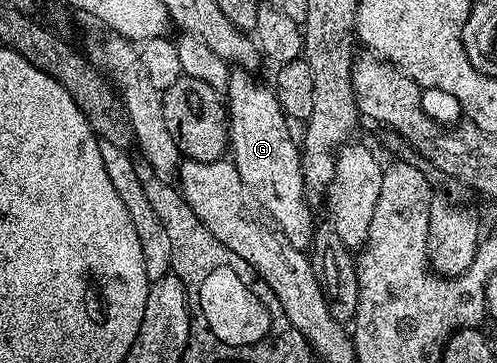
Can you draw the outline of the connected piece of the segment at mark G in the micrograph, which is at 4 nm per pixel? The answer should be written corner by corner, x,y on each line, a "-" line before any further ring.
235,71
227,78
227,88
225,90
225,104
228,108
227,119
229,122
229,157
235,162
237,171
249,187
249,191
255,193
255,198
269,211
269,215
281,227
285,239
293,243
293,247
306,250
310,246
311,238
315,236
317,222
311,218
311,209
306,205
303,192
303,158
300,146
291,138
292,126
289,119
283,114
281,103
277,99
274,88
262,85
255,77
250,77
250,72

